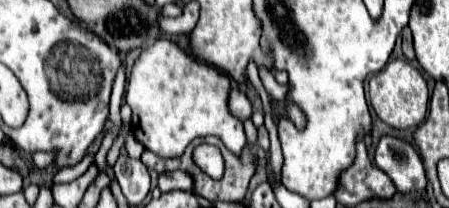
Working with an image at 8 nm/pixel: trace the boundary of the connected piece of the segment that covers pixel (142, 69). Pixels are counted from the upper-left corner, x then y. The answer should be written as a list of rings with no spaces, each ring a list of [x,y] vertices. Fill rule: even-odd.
[[[159,39],[143,49],[135,61],[127,87],[125,101],[133,111],[131,131],[145,149],[161,157],[179,157],[195,137],[217,135],[225,147],[237,157],[247,145],[243,123],[229,113],[229,77],[209,67],[167,39]]]

